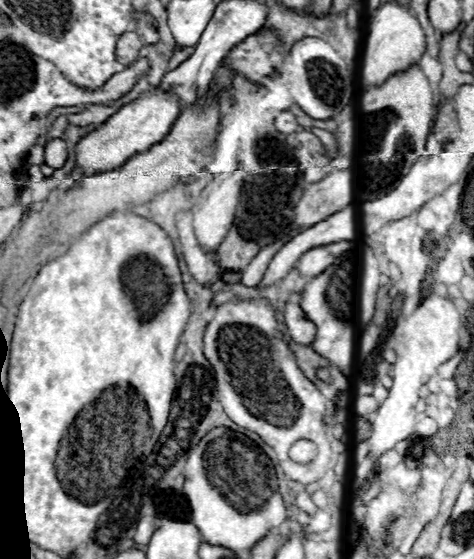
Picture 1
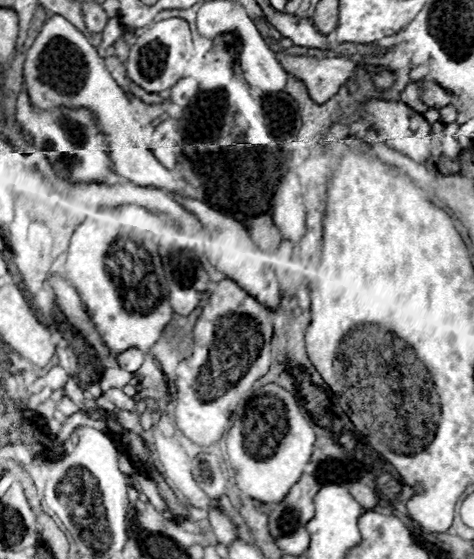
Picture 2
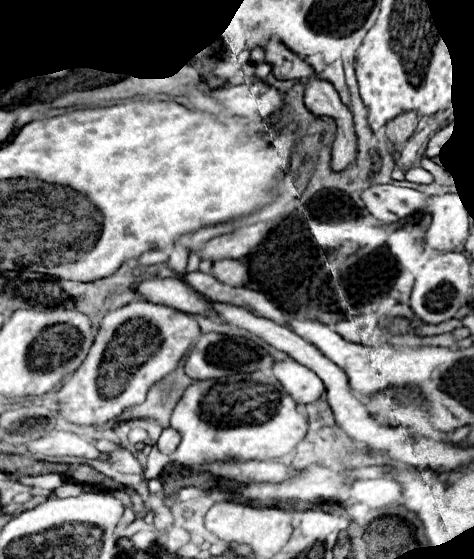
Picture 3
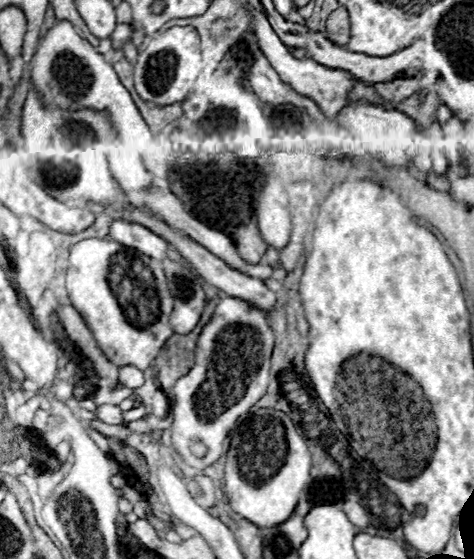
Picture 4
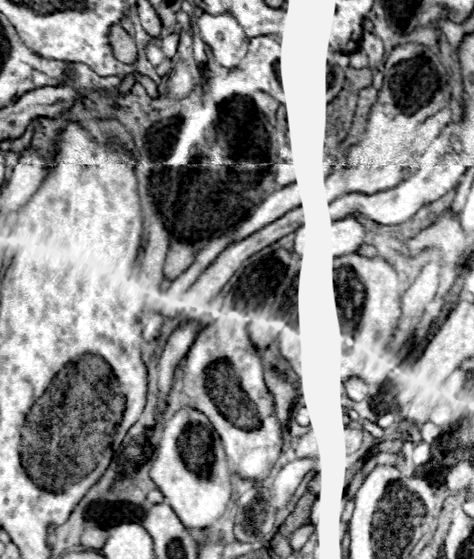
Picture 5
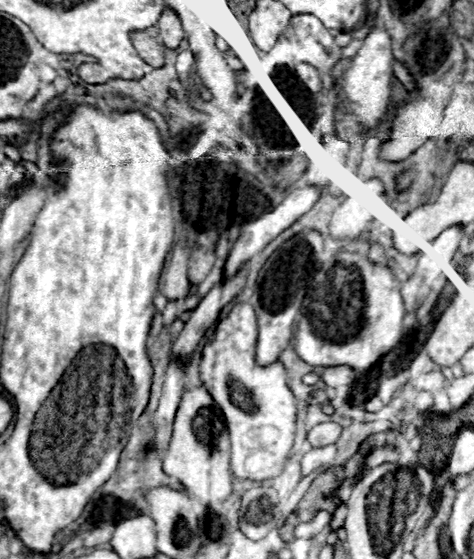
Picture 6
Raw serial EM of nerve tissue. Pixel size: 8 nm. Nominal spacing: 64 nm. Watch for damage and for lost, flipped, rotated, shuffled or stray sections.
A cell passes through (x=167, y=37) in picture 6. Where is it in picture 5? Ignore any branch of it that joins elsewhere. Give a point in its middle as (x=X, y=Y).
(x=150, y=19)

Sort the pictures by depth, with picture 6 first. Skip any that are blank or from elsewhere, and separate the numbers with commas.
6, 5, 3, 2, 4, 1

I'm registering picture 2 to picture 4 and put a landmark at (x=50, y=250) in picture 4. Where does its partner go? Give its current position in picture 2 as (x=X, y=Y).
(x=49, y=235)

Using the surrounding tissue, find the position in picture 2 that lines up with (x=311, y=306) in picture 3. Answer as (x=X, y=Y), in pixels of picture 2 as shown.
(x=201, y=178)

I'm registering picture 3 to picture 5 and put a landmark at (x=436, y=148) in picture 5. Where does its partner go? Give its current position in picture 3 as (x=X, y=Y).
(x=421, y=431)

